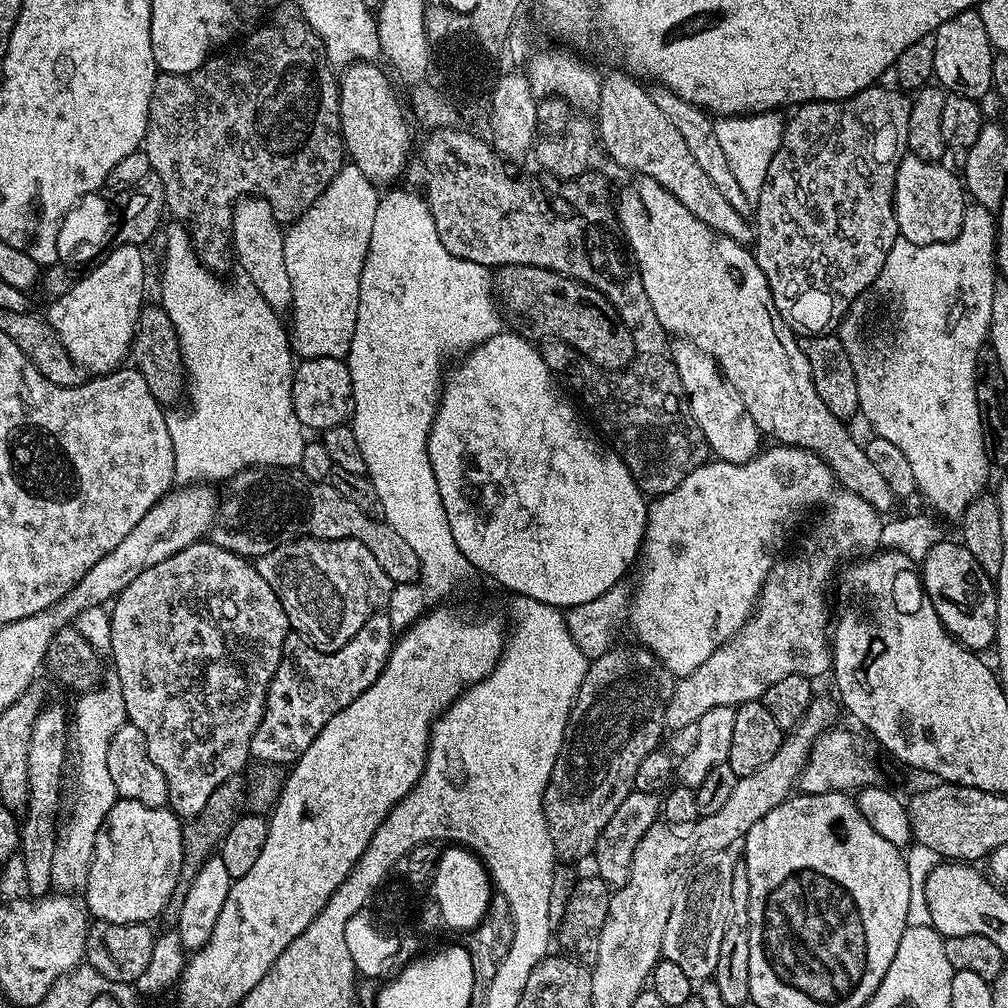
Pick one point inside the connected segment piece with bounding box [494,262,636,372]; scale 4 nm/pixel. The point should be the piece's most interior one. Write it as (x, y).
(540, 305)

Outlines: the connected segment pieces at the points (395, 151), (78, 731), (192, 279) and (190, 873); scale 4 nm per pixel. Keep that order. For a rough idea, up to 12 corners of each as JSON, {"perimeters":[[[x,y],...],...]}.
{"perimeters":[[[376,62],[343,69],[340,136],[377,186],[408,164],[412,132]],[[74,708],[76,801],[50,870],[84,889],[117,802],[106,754],[126,708]],[[163,233],[193,416],[169,411],[181,485],[296,470],[281,315]],[[231,776],[183,821],[182,870],[164,907],[179,917],[194,874],[219,849],[246,804]]]}

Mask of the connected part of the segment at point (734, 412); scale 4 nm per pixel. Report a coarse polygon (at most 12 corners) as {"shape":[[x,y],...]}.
{"shape":[[698,346],[671,349],[688,411],[717,460],[762,451],[746,402]]}

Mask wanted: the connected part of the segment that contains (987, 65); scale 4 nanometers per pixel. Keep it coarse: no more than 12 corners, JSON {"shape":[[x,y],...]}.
{"shape":[[979,11],[934,33],[934,80],[983,101],[994,49]]}

